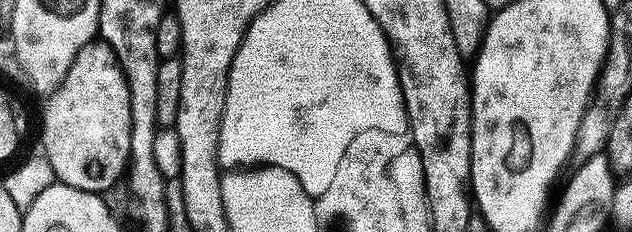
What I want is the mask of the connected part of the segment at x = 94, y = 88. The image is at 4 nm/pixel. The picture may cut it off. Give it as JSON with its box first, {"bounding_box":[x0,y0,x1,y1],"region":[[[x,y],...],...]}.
{"bounding_box":[41,39,131,195],"region":[[[96,39],[89,42],[85,47],[81,47],[81,51],[73,59],[63,82],[54,89],[54,92],[46,98],[46,101],[47,110],[43,113],[43,147],[41,149],[46,154],[49,163],[52,164],[56,178],[62,184],[69,187],[77,187],[81,191],[89,191],[90,193],[98,193],[100,195],[106,194],[106,189],[113,188],[118,181],[121,181],[125,170],[128,168],[131,155],[131,96],[129,95],[129,87],[123,74],[123,68],[119,66],[117,55],[108,47],[106,41]]]}

